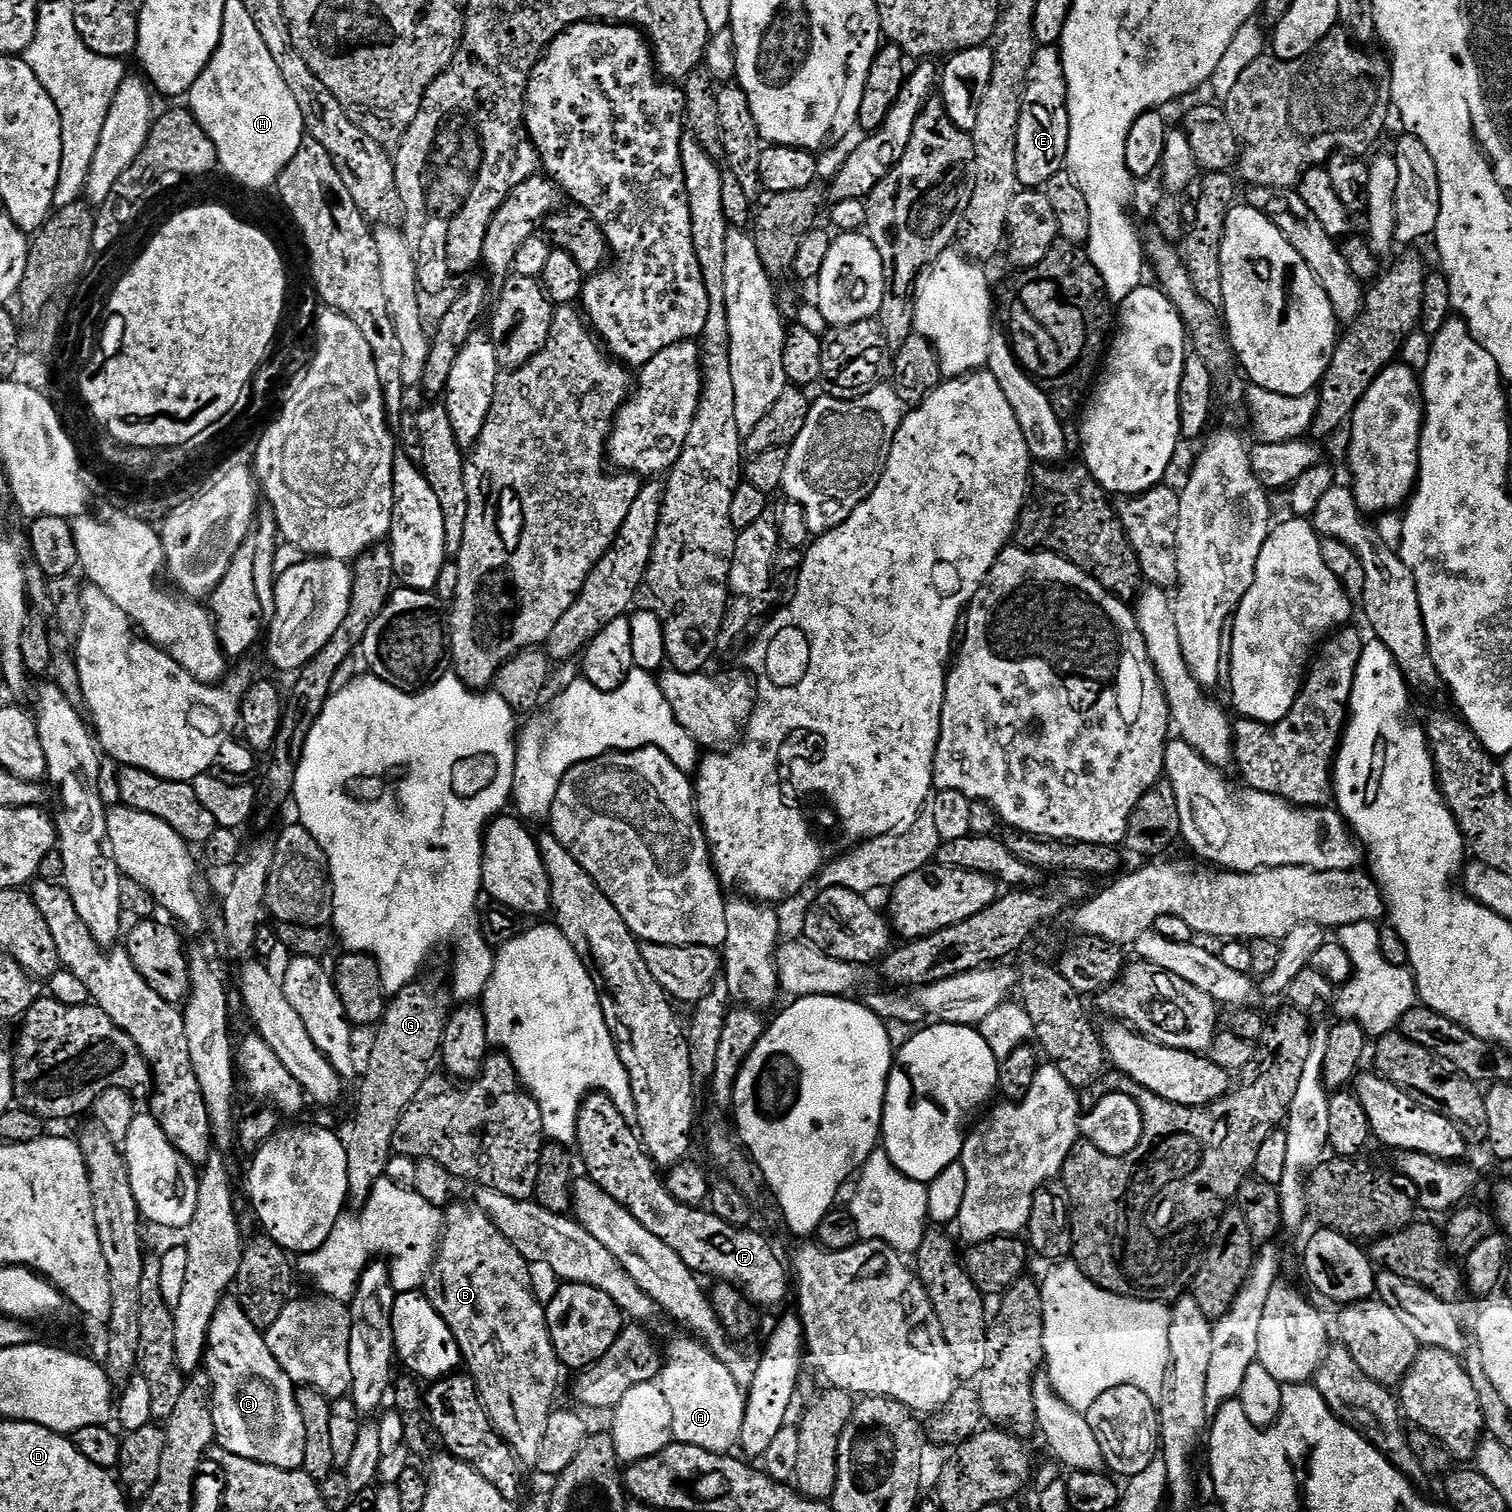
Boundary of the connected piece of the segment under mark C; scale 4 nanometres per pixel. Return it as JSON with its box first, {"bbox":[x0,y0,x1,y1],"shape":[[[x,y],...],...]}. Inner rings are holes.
{"bbox":[203,1299,306,1472],"shape":[[[221,1299],[210,1322],[203,1367],[211,1380],[210,1427],[214,1440],[230,1454],[278,1466],[291,1472],[303,1469],[306,1458],[306,1426],[298,1414],[296,1388],[275,1361],[265,1333],[255,1328],[239,1299]]]}

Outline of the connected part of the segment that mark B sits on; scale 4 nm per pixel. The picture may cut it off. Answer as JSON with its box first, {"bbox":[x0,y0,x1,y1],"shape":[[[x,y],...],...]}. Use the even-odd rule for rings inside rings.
{"bbox":[426,1203,562,1466],"shape":[[[449,1203],[446,1208],[436,1259],[432,1261],[432,1271],[426,1281],[426,1295],[457,1339],[467,1375],[476,1384],[496,1433],[512,1447],[521,1465],[535,1466],[538,1450],[542,1450],[542,1437],[546,1435],[546,1422],[554,1411],[552,1399],[556,1396],[556,1383],[562,1373],[548,1333],[548,1313],[532,1289],[533,1269],[524,1256],[514,1250],[498,1226],[494,1226],[475,1203],[456,1203]]]}

